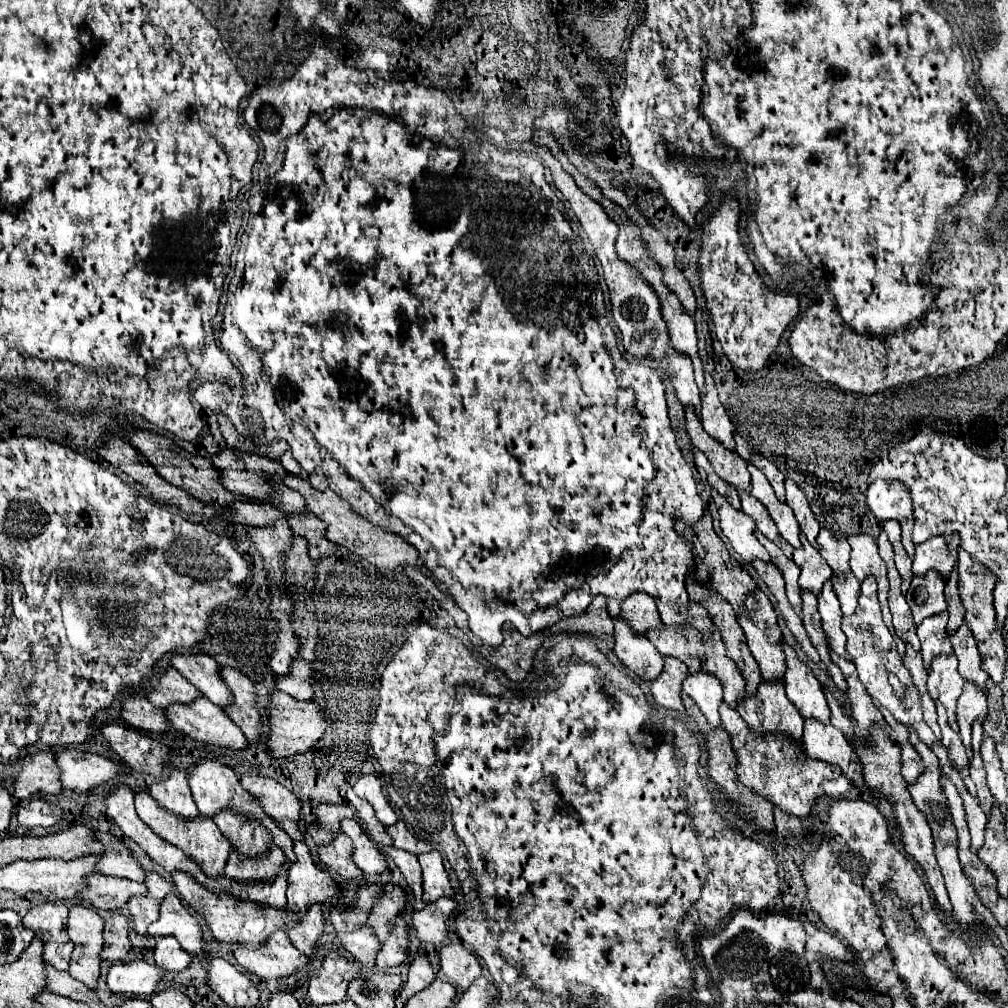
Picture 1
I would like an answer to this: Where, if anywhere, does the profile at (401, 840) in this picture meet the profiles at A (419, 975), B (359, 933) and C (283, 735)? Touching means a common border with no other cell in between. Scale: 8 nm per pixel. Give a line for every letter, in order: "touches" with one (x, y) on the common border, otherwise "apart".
A: apart
B: apart
C: apart

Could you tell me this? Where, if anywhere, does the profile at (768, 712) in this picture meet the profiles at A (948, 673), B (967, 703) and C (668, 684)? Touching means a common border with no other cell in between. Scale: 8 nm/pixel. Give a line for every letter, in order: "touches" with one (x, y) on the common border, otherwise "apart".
A: apart
B: apart
C: apart

